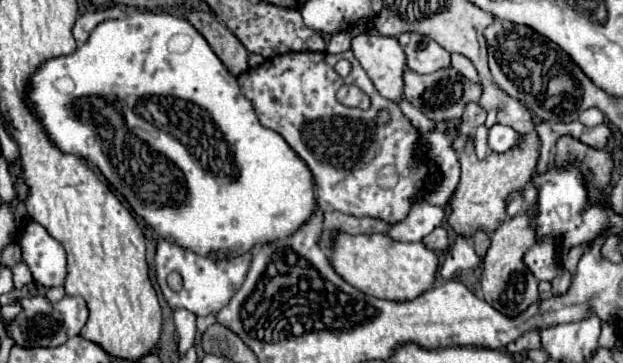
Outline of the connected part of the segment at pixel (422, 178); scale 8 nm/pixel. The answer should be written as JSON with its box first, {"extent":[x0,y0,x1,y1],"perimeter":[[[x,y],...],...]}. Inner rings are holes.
{"extent":[238,51,436,223],"perimeter":[[[352,51],[340,53],[340,55],[330,55],[330,53],[284,53],[276,55],[272,59],[266,59],[262,65],[244,71],[238,77],[242,95],[252,101],[254,111],[260,119],[260,123],[284,137],[284,141],[296,151],[296,155],[308,165],[308,169],[314,175],[316,181],[316,195],[318,195],[318,205],[322,211],[342,211],[350,213],[356,217],[378,217],[388,223],[398,223],[408,215],[410,205],[418,199],[420,189],[428,185],[428,181],[436,179],[436,167],[416,161],[416,141],[418,141],[418,131],[410,125],[410,121],[400,113],[400,107],[382,97],[376,87],[372,85],[370,77],[366,71],[360,67],[360,63],[352,57]],[[340,59],[348,59],[352,63],[352,71],[348,77],[340,77],[334,71],[334,65]],[[342,85],[356,85],[360,87],[368,97],[370,97],[370,109],[358,109],[358,107],[346,107],[336,99],[336,91]],[[380,109],[390,111],[390,123],[388,127],[378,127],[376,125],[376,113]],[[386,165],[396,167],[398,171],[398,183],[392,189],[384,189],[378,185],[378,171]]]}

